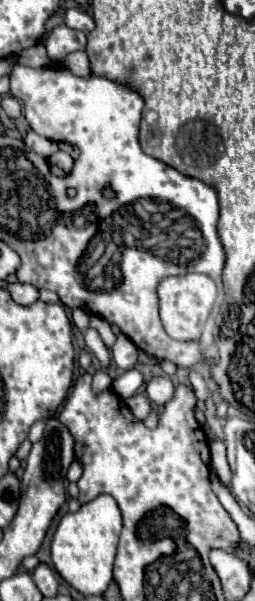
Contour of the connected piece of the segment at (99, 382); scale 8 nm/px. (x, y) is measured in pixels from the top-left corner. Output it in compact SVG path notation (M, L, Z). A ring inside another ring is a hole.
M97 370L93 374L93 392L101 394L103 390L107 390L111 386L111 382L113 382L113 378L105 370Z

